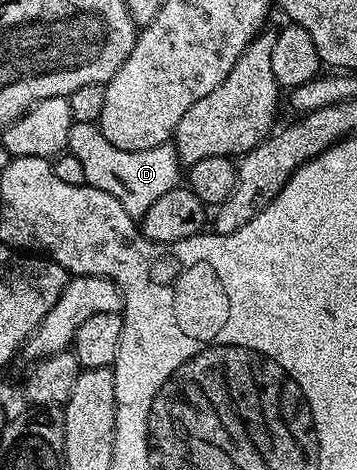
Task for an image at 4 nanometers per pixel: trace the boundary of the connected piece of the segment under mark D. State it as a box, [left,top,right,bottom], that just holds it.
[68,122,179,220]

